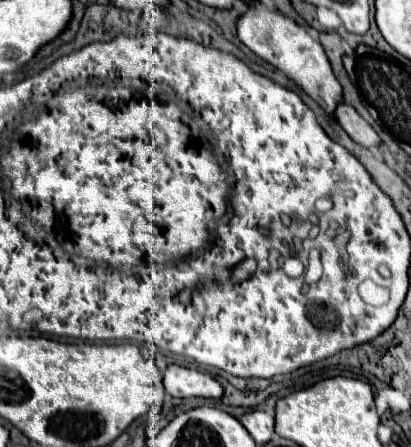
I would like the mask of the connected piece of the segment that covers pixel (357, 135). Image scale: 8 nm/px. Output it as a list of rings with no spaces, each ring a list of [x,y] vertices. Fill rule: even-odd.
[[[339,102],[335,108],[335,120],[339,122],[339,126],[361,146],[367,148],[375,148],[381,144],[381,138],[377,136],[377,132],[359,116],[359,112],[347,104],[347,102]]]

